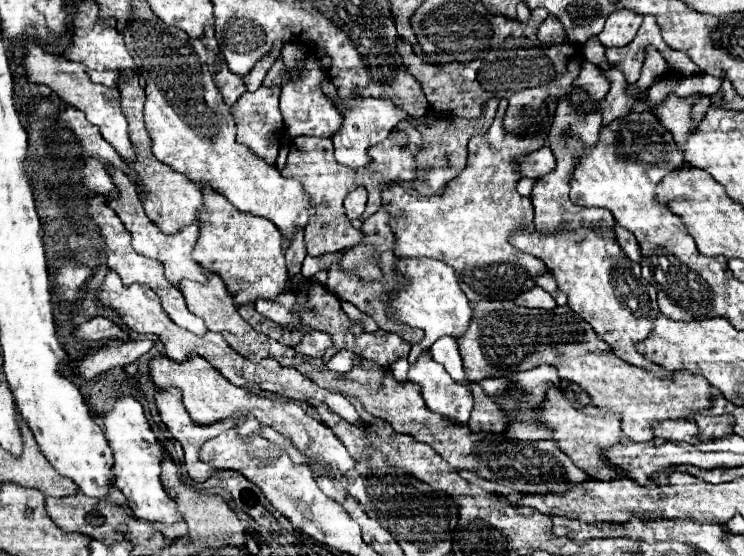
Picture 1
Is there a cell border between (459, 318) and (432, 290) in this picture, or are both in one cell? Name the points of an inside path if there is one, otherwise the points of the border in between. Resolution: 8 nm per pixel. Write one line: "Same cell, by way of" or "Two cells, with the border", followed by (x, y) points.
Same cell, by way of (454, 296)

